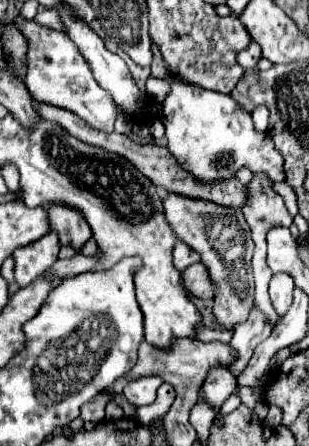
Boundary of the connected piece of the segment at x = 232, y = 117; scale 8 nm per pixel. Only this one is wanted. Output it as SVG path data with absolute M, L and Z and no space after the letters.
M171 77L169 81L171 93L163 101L161 121L167 131L167 149L185 171L201 183L231 179L241 167L253 173L263 171L271 181L285 181L283 157L275 149L271 135L255 131L251 113L243 111L243 115L239 115L239 105L231 95L203 91L201 87L191 87Z

